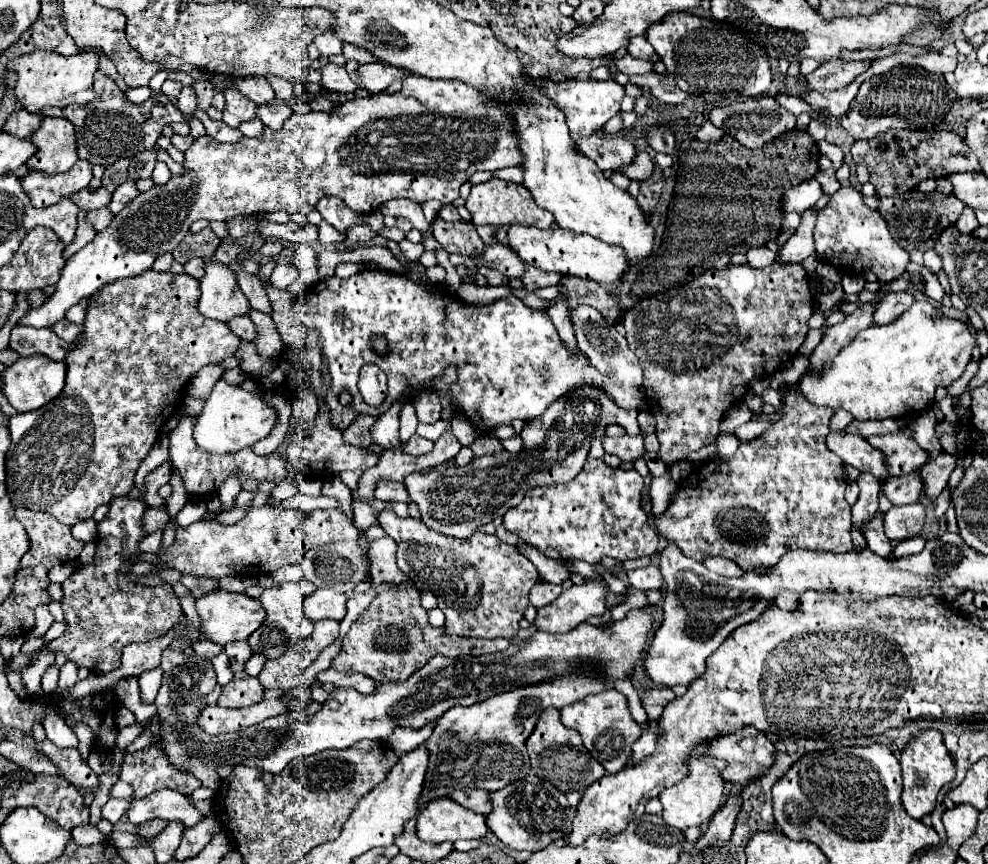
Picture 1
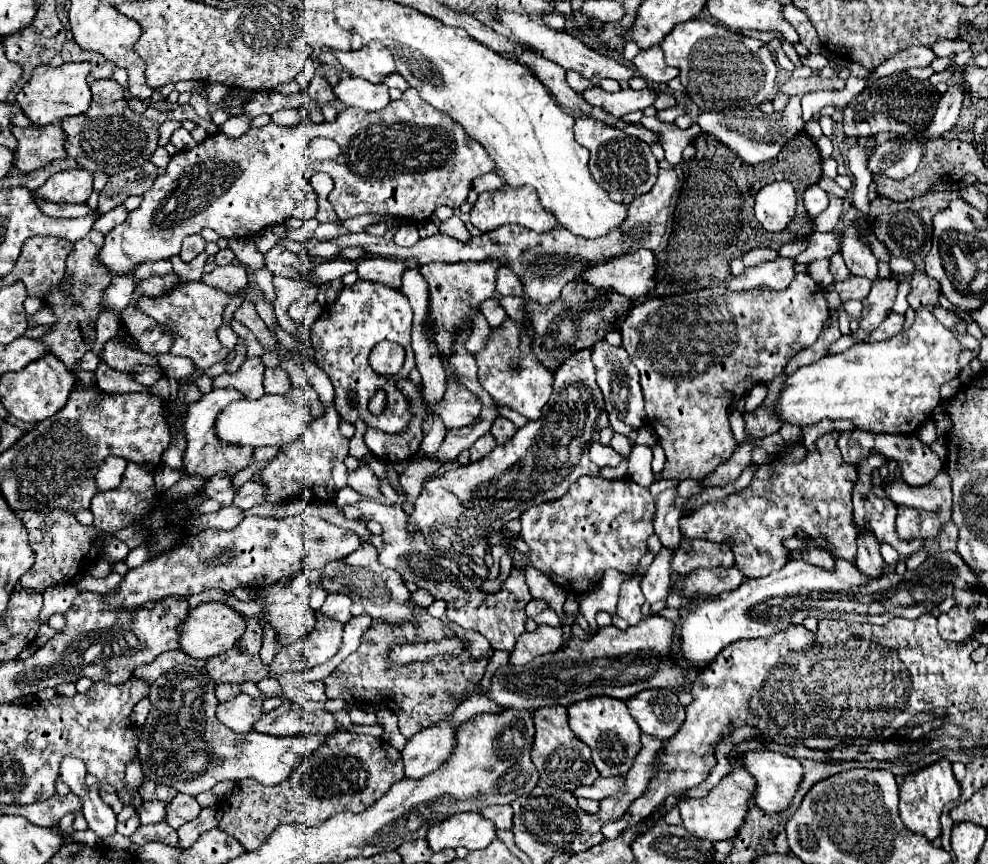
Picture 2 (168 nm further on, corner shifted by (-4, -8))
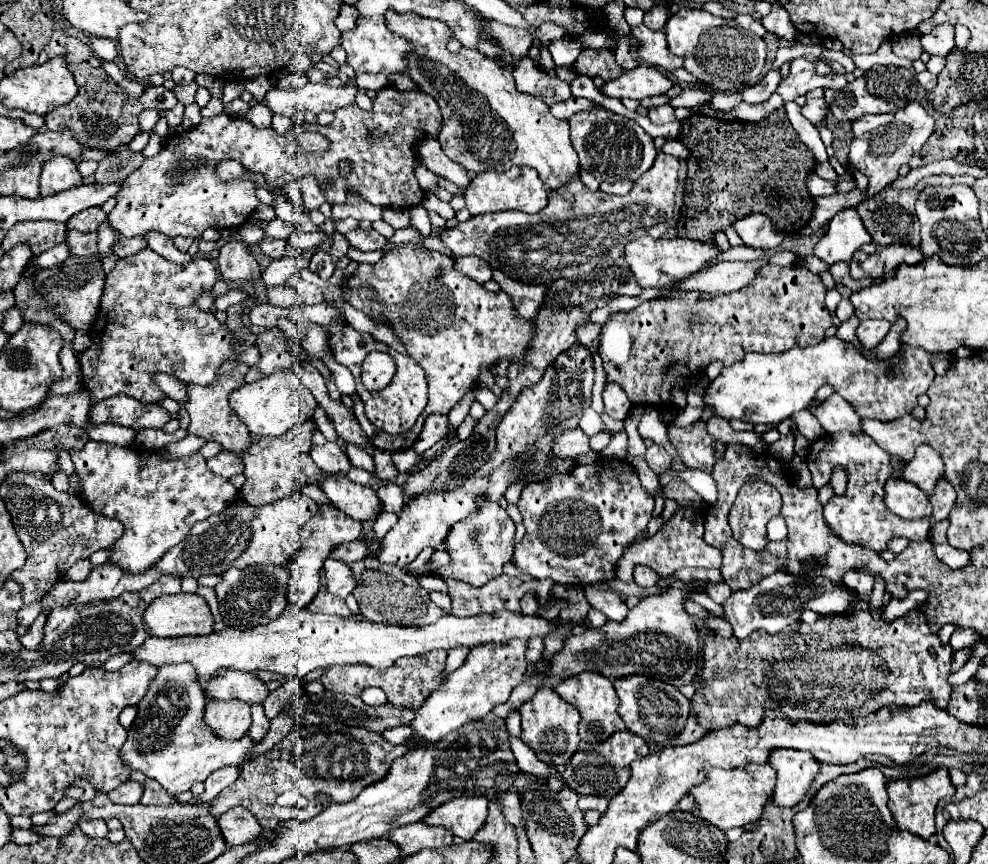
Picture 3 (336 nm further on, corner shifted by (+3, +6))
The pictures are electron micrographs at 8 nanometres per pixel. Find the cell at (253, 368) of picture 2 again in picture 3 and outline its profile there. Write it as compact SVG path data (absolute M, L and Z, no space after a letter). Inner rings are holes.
M145 248L137 256L117 260L105 282L99 318L89 330L93 344L79 354L83 386L93 394L93 404L121 392L145 400L145 404L159 404L165 394L149 380L157 372L173 372L185 384L205 386L227 360L255 366L259 362L255 346L235 338L213 312L193 308L193 296L201 288L213 288L215 282L215 264L207 258L175 264Z

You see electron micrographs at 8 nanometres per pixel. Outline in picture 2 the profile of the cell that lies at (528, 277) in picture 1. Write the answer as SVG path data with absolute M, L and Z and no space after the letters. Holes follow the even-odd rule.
M500 266L500 270L496 272L496 292L504 296L524 296L520 278L506 266Z

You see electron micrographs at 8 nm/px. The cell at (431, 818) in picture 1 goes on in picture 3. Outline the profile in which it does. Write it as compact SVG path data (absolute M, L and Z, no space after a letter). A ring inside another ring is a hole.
M461 796L449 800L447 804L441 804L441 808L435 808L429 816L425 816L423 822L433 828L447 828L451 834L463 840L471 840L481 824L485 824L487 806L489 798Z

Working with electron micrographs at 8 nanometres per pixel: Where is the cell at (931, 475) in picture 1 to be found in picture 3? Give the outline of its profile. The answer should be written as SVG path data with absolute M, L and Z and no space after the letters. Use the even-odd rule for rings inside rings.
M945 478L937 480L935 490L929 496L929 502L933 506L933 518L935 520L943 520L943 518L949 516L953 504L955 504L955 492L953 492L953 488L949 486L949 482Z

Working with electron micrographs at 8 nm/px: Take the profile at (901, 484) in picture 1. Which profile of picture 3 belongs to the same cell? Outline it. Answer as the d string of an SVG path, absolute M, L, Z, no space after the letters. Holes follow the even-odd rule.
M849 432L835 434L823 434L819 440L815 440L807 452L807 466L811 470L815 486L827 484L834 466L845 464L849 474L849 484L843 496L833 496L825 508L823 518L831 526L831 530L845 542L865 546L869 550L881 552L887 548L887 540L895 536L903 536L909 540L925 540L929 536L931 522L929 518L923 520L903 520L899 516L893 516L883 502L883 486L887 478L893 474L890 454L881 446L877 446L871 436L853 436Z

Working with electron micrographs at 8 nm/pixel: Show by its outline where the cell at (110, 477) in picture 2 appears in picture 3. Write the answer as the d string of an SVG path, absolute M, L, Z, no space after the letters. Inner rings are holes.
M91 440L81 452L71 452L71 460L81 478L81 498L95 512L123 522L125 534L119 544L111 546L113 556L109 560L129 572L147 570L161 554L179 544L193 524L225 510L237 496L237 488L209 472L205 458L197 454L169 462L161 450L135 452L129 446Z

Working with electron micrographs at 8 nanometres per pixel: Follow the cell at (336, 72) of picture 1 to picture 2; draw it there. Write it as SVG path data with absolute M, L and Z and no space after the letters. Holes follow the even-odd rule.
M316 74L314 76L314 80L306 86L304 94L306 94L308 100L314 100L318 104L326 104L326 102L332 102L334 100L332 88L330 88L330 84L326 82L326 78L322 74Z

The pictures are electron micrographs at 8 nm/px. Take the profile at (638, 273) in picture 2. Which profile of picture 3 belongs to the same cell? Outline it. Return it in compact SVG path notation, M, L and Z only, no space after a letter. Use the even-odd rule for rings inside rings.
M643 236L643 238L631 240L625 246L623 258L629 264L629 270L641 288L655 288L655 286L665 286L669 282L681 280L689 274L703 270L705 264L717 256L717 252L719 252L717 246L709 244L709 242L705 244L705 242L697 242L697 240L685 240L685 238Z

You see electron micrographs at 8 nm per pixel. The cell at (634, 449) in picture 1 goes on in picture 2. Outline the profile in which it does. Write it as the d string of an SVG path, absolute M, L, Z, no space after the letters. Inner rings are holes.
M592 442L590 446L590 458L592 462L598 466L598 468L604 468L604 466L618 466L624 456L616 454L610 446L602 446L600 442Z

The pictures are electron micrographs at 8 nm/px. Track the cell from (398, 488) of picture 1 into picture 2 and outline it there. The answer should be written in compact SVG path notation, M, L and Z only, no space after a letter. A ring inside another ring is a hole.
M360 464L354 472L348 472L348 486L366 498L380 498L378 476L366 464Z

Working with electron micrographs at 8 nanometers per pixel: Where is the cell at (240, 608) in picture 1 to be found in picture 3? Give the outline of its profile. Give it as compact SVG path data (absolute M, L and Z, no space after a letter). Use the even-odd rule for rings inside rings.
M179 592L173 596L161 596L157 598L147 610L145 610L145 624L149 624L151 636L163 636L163 638L179 638L179 636L207 636L213 632L215 620L211 614L211 608L207 600L199 594L187 594Z

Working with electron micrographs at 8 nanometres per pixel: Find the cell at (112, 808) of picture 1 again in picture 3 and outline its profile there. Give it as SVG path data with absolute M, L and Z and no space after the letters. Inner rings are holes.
M81 816L79 828L81 828L83 832L87 832L87 836L91 836L91 838L105 838L105 836L107 836L107 824L105 824L105 820L101 820L101 818Z

